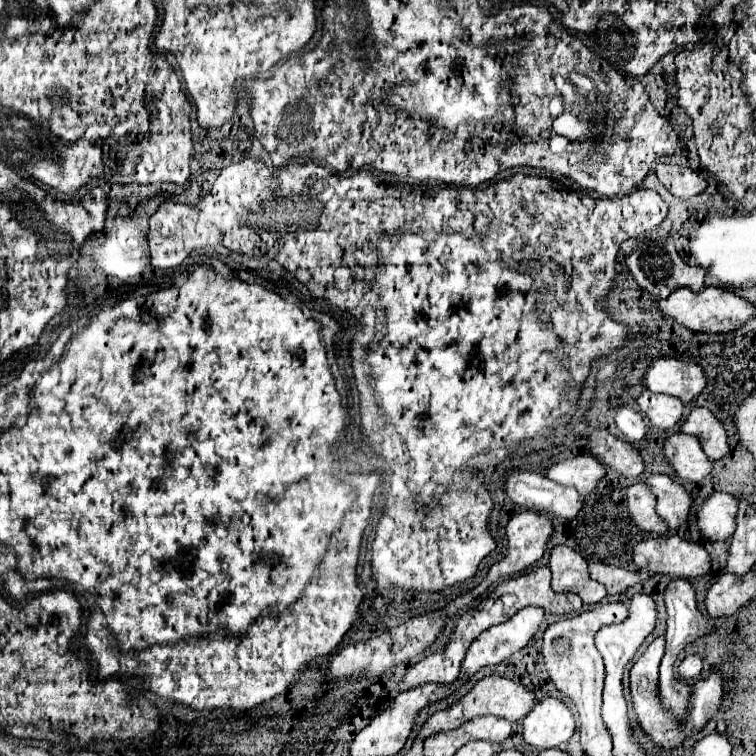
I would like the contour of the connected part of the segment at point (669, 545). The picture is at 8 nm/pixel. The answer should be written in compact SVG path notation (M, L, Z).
M659 536L639 542L633 550L633 564L653 574L669 574L673 578L705 576L711 570L707 550L679 536Z

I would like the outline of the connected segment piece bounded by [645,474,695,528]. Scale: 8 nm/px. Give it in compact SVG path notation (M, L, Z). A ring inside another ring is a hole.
M649 476L645 480L657 496L657 514L669 524L669 528L679 528L689 520L689 512L693 506L693 494L687 492L681 484L671 480L669 476Z

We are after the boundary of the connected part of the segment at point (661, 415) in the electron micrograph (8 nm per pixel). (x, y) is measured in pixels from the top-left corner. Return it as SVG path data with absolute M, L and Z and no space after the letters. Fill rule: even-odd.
M645 390L637 398L637 404L641 412L649 418L649 422L661 430L673 428L683 414L683 402L679 402L679 398L667 394L653 394L649 390Z

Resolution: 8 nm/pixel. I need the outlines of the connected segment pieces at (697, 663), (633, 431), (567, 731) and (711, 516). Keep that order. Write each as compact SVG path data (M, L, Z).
M697 654L687 656L687 658L679 664L677 672L679 672L679 676L685 678L685 680L691 680L691 678L699 676L699 674L701 674L701 658L699 658Z
M621 406L617 410L615 422L617 422L617 428L625 434L625 438L629 442L641 442L645 438L645 434L647 434L643 416L639 412L635 412L633 408L629 408L629 406Z
M547 696L537 702L537 706L523 718L523 740L537 748L561 748L575 732L575 722L571 710L555 696Z
M715 492L699 510L699 530L709 540L729 540L735 532L737 498L727 492Z

